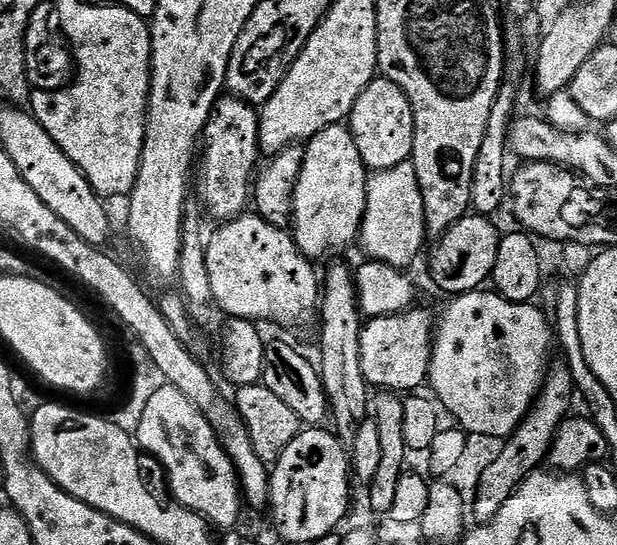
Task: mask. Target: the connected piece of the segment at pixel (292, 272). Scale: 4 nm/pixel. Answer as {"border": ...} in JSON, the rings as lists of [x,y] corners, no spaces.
{"border":[[[245,212],[233,222],[225,222],[216,235],[208,238],[206,272],[210,272],[210,288],[214,288],[214,300],[228,318],[246,318],[257,324],[281,322],[284,326],[304,326],[315,319],[322,297],[322,282],[316,278],[316,270],[296,247],[296,239],[288,230],[274,228],[255,212]]]}

